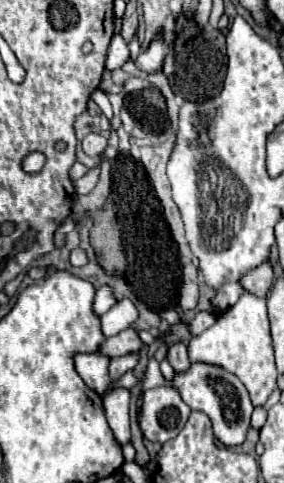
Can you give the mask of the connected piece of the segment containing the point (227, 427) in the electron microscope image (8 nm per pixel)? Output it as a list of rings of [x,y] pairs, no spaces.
[[[150,359],[148,361],[148,367],[146,367],[146,377],[144,377],[144,389],[150,389],[150,387],[160,387],[160,385],[166,385],[166,387],[174,387],[184,403],[190,407],[190,409],[196,409],[196,411],[202,411],[206,413],[210,419],[212,419],[212,425],[214,425],[214,435],[218,437],[218,441],[222,441],[224,445],[232,447],[232,445],[240,445],[246,437],[246,431],[250,429],[250,415],[254,411],[254,405],[250,403],[250,397],[248,397],[248,391],[244,387],[244,383],[230,371],[218,367],[218,365],[208,365],[208,363],[192,363],[186,371],[182,373],[174,373],[172,379],[166,379],[162,373],[160,373],[160,367],[158,367],[158,361],[156,359]]]

